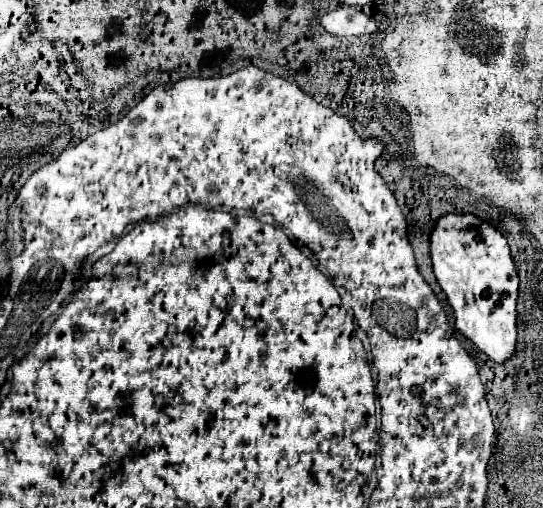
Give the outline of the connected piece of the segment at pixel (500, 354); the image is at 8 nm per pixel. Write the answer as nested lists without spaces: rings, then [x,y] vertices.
[[[442,215],[430,235],[434,275],[454,311],[454,329],[468,337],[496,363],[504,363],[516,347],[518,273],[506,239],[476,215]]]

